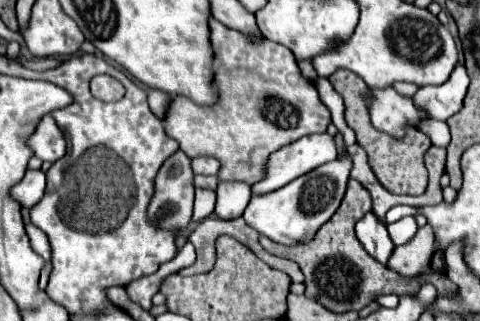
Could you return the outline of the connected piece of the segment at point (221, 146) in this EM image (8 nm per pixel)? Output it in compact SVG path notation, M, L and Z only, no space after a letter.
M210 18L210 44L214 50L214 84L218 90L218 102L212 106L198 106L188 98L172 96L166 112L164 112L164 132L180 144L180 150L188 158L196 158L200 154L214 156L220 160L220 180L238 180L246 184L254 184L264 176L266 158L278 148L296 142L308 134L326 132L330 124L330 110L322 104L312 82L302 78L294 54L278 44L278 42L250 42L246 36L238 36L238 32L222 26L218 20Z

